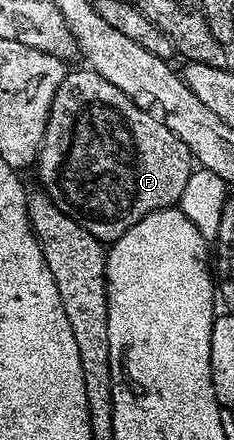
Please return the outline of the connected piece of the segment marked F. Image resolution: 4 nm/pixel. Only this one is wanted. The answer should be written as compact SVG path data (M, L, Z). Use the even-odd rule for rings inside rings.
M90 67L72 68L61 79L57 95L49 111L45 127L43 145L39 149L37 170L42 192L69 219L81 223L89 235L98 241L110 243L116 241L133 223L140 221L158 209L170 209L178 206L193 172L193 158L189 147L169 131L153 115L141 111L113 83L97 75Z

